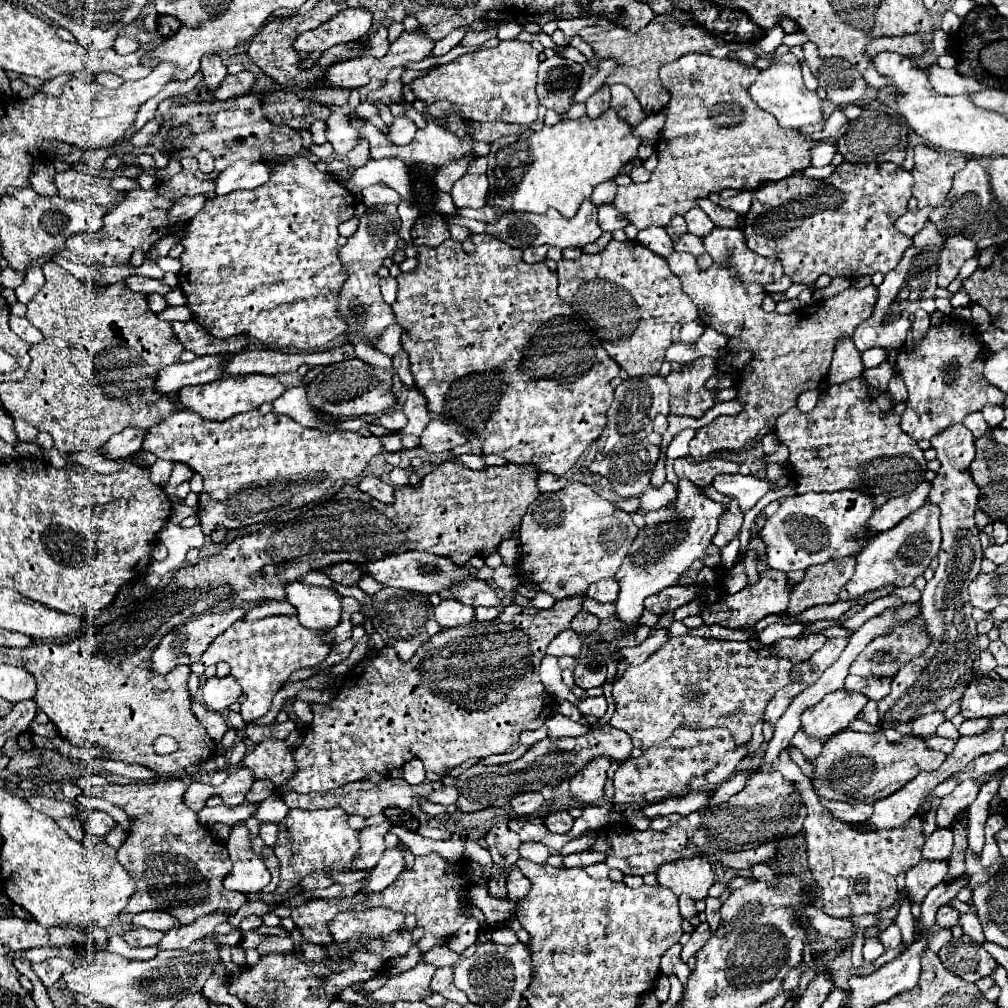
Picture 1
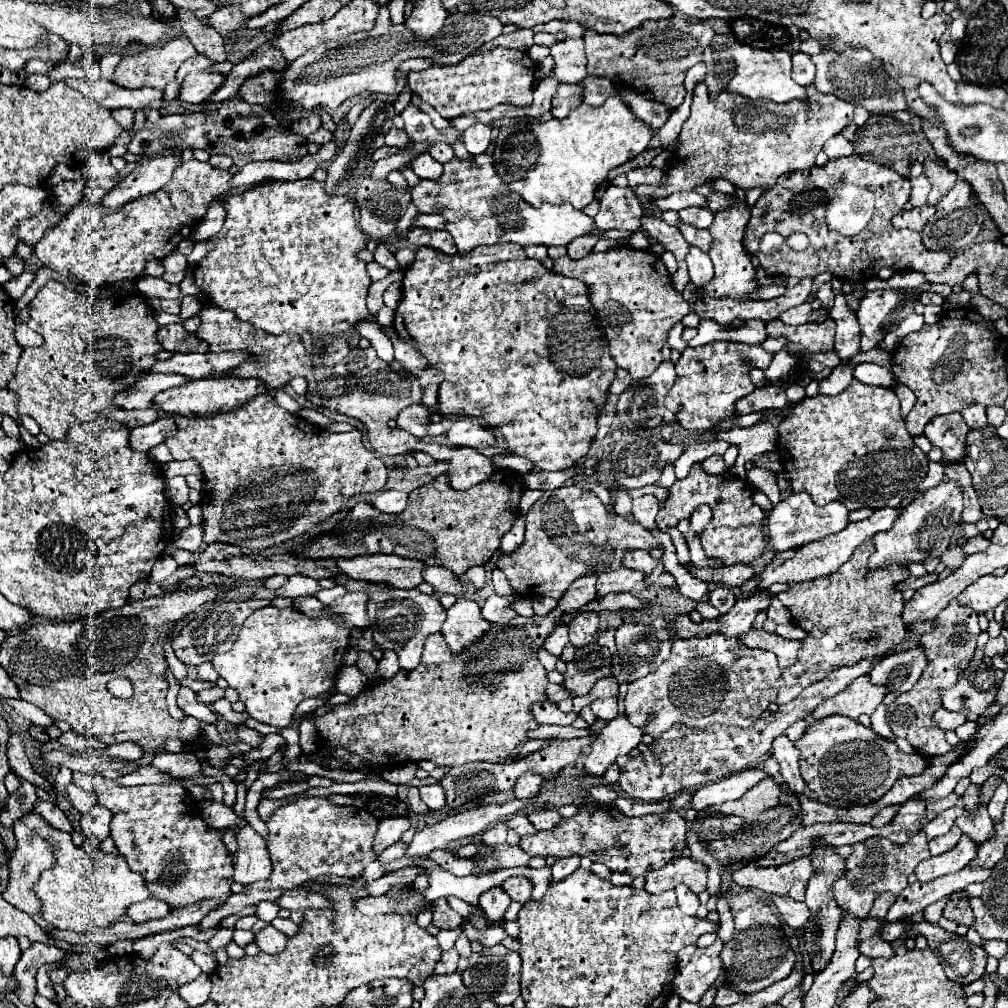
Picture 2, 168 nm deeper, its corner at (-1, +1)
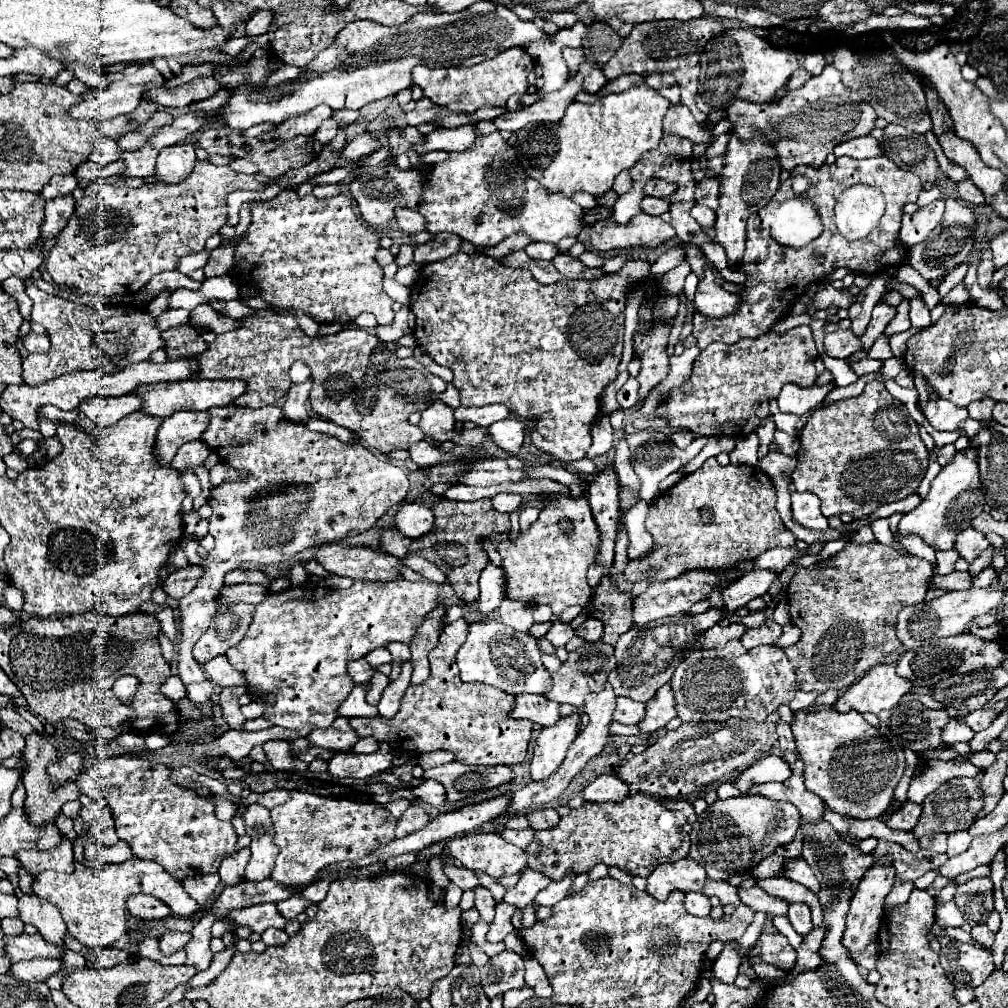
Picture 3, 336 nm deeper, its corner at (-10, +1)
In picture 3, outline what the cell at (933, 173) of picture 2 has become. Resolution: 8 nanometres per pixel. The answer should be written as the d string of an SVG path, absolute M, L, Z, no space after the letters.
M963 181L957 185L957 191L959 191L959 197L963 201L967 201L969 205L985 205L985 195L973 185L973 181Z

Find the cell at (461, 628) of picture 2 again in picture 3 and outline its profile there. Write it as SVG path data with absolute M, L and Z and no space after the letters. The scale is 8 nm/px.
M479 621L469 625L469 637L457 653L463 683L485 683L509 695L543 693L551 685L551 675L541 663L541 651L535 637L515 631L501 621Z

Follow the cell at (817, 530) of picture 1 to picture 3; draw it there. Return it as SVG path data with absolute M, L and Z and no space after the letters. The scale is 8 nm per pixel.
M791 493L793 519L807 529L827 529L827 517L819 511L819 499L813 493Z

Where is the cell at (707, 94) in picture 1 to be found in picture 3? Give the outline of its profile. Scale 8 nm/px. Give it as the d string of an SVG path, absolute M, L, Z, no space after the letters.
M827 65L819 77L811 77L805 87L791 91L779 103L735 101L727 113L739 139L751 141L755 135L765 135L775 145L781 167L787 171L797 165L821 167L837 143L869 135L877 119L875 109L863 101L863 95L843 85L841 73L833 65Z

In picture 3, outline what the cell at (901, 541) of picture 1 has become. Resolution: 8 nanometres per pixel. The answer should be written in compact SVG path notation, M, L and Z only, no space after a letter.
M967 447L965 451L957 451L955 457L945 467L941 467L939 475L931 483L929 495L921 501L921 505L903 515L903 519L899 521L899 533L917 533L933 549L953 549L957 533L971 527L971 519L975 519L983 511L985 503L987 501L979 481L975 447Z

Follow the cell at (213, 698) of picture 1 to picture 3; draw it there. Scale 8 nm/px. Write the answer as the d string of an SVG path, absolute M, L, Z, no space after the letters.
M209 681L191 683L191 685L187 685L187 697L189 697L193 703L205 705L207 701L213 699L213 685L211 685Z

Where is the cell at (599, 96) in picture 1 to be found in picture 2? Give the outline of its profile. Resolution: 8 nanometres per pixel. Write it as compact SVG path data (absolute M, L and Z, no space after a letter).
M586 77L582 79L584 85L584 103L588 105L602 105L612 93L616 93L616 85L604 77Z

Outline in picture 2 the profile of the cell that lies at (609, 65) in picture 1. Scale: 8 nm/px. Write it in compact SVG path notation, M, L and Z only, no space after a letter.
M564 83L564 85L560 85L560 89L552 101L552 115L556 119L564 119L580 103L582 103L582 85L580 83Z

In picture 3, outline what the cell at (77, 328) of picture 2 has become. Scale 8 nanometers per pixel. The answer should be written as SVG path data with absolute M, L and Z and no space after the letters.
M27 283L25 293L33 301L31 319L41 323L51 339L51 349L43 355L29 355L23 361L23 381L27 385L39 385L59 375L81 371L81 369L103 369L107 373L121 367L141 363L149 355L163 347L161 331L155 327L155 319L147 311L133 311L123 317L111 317L95 321L93 311L85 305L63 301L55 295L47 295L33 283Z

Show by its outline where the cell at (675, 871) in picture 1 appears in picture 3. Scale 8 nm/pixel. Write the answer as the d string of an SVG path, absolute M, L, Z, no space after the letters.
M685 857L675 863L657 865L653 873L647 877L645 891L655 899L665 901L673 889L679 889L683 893L703 891L705 879L707 879L705 869L699 863L695 863L691 857Z

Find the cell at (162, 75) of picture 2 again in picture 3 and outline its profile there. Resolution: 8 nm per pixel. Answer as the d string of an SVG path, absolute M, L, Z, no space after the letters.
M111 83L105 89L91 89L81 95L81 103L69 109L69 117L107 121L119 115L127 115L141 103L141 95L145 89L151 89L151 85L143 87Z

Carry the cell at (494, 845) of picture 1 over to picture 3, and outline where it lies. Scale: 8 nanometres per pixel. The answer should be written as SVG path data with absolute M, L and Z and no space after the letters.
M505 829L501 835L509 841L509 843L513 843L513 845L517 845L517 847L521 847L521 849L527 849L529 847L529 843L533 841L533 829L523 829L523 831L513 831L513 829Z

